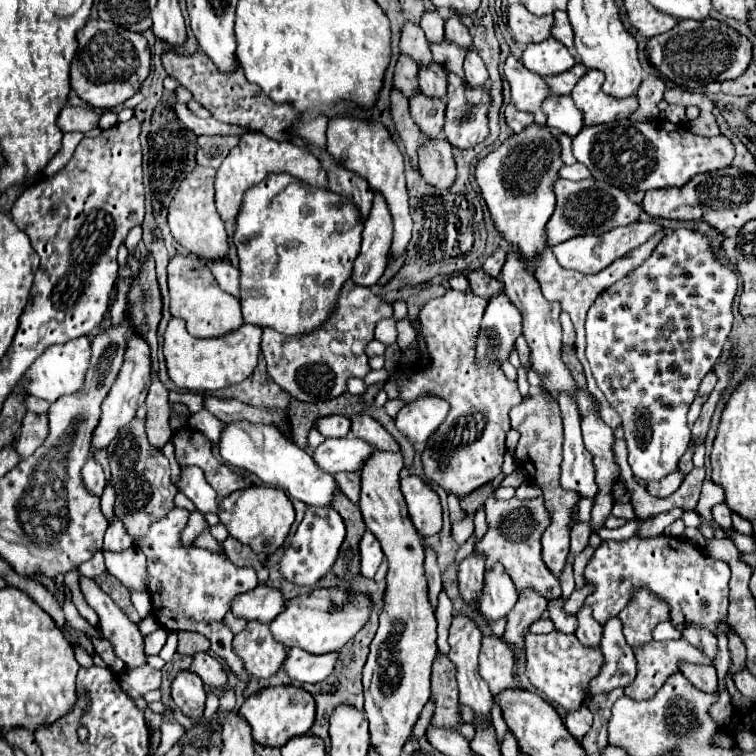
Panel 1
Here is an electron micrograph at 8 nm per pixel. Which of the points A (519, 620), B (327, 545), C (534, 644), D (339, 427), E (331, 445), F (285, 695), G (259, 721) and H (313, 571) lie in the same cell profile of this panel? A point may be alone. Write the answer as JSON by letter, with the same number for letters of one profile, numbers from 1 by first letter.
{"A":1,"B":2,"C":3,"D":4,"E":5,"F":6,"G":6,"H":2}

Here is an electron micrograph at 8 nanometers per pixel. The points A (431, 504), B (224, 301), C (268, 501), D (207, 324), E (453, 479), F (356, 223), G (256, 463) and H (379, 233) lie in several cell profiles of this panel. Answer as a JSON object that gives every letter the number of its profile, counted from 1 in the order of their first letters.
{"A":1,"B":2,"C":3,"D":2,"E":4,"F":5,"G":6,"H":7}

